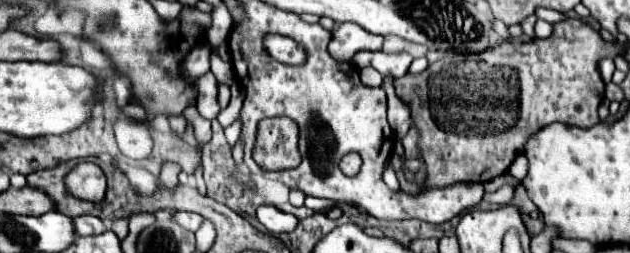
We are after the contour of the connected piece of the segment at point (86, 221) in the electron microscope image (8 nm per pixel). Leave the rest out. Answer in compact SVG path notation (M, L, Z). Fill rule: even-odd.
M79 216L79 218L73 218L73 226L75 226L75 234L79 234L79 236L89 236L89 234L105 232L103 222L99 218L95 218L95 216Z

